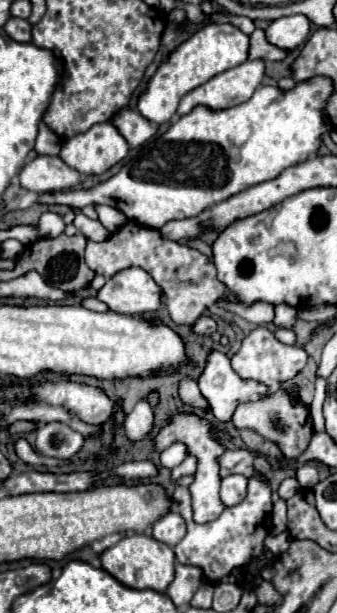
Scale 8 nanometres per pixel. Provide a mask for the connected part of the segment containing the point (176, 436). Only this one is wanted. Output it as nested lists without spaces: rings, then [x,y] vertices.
[[[176,412],[172,420],[158,430],[154,438],[154,450],[162,452],[174,442],[182,442],[188,450],[188,454],[198,459],[194,482],[190,484],[192,492],[192,506],[194,506],[194,520],[196,522],[210,522],[220,516],[224,510],[224,504],[220,500],[220,456],[228,450],[224,442],[230,440],[230,434],[226,430],[214,430],[212,422],[206,416],[200,416],[196,412]]]

